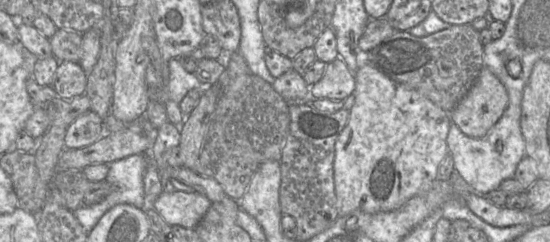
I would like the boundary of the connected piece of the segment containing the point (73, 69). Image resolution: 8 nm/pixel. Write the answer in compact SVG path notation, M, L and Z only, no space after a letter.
M59 61L53 76L52 87L57 95L63 99L72 99L85 93L87 74L79 63Z

